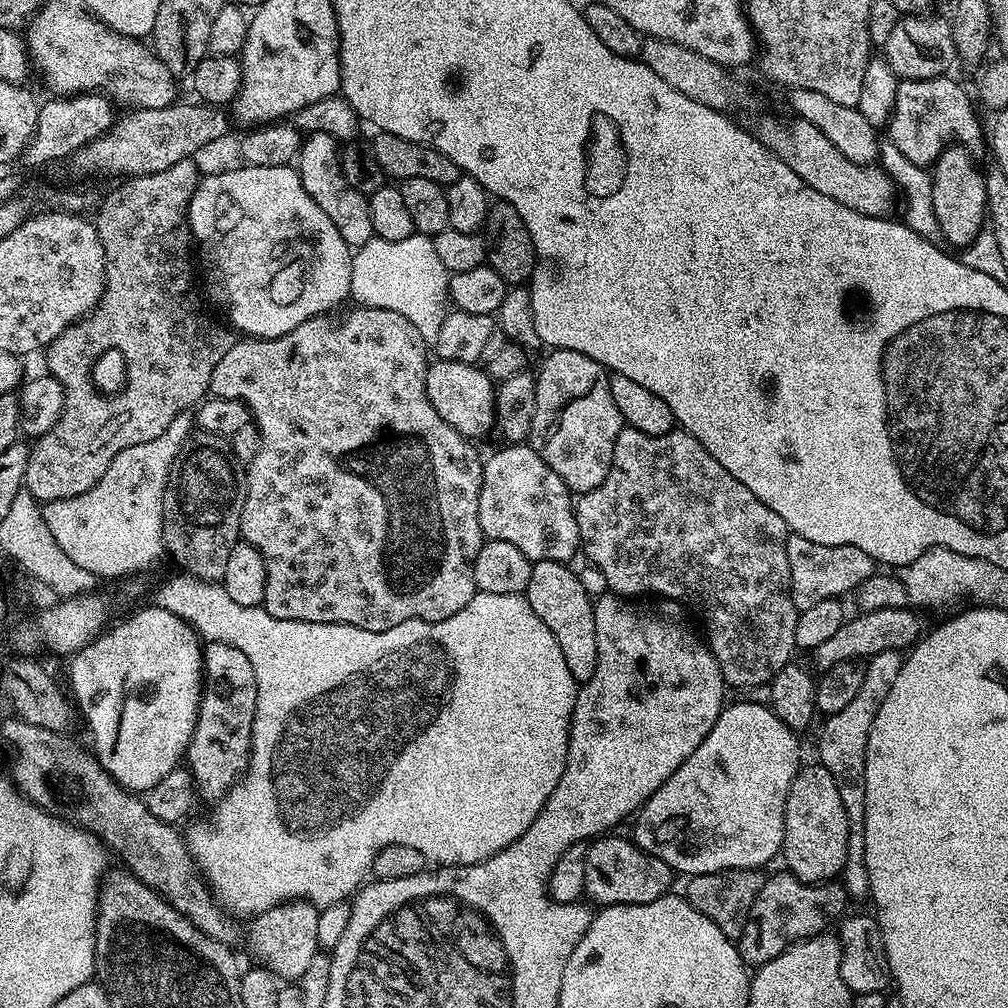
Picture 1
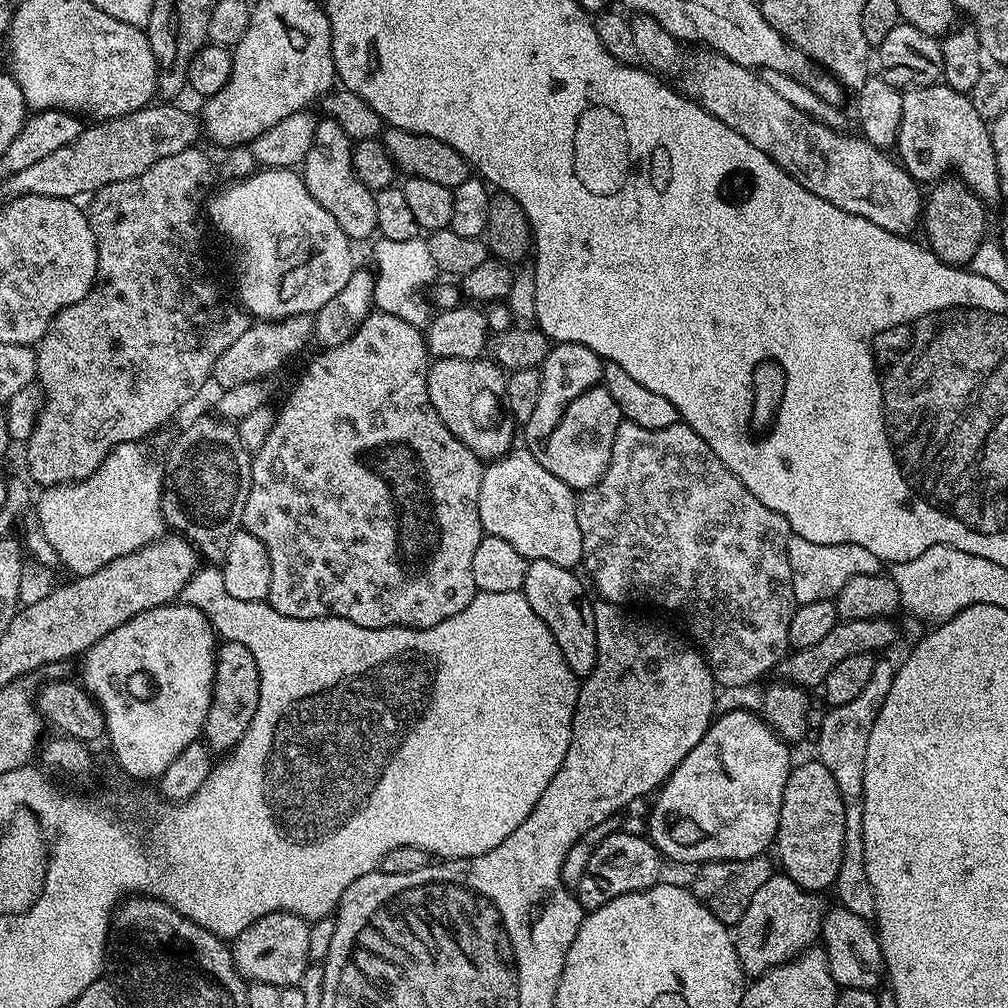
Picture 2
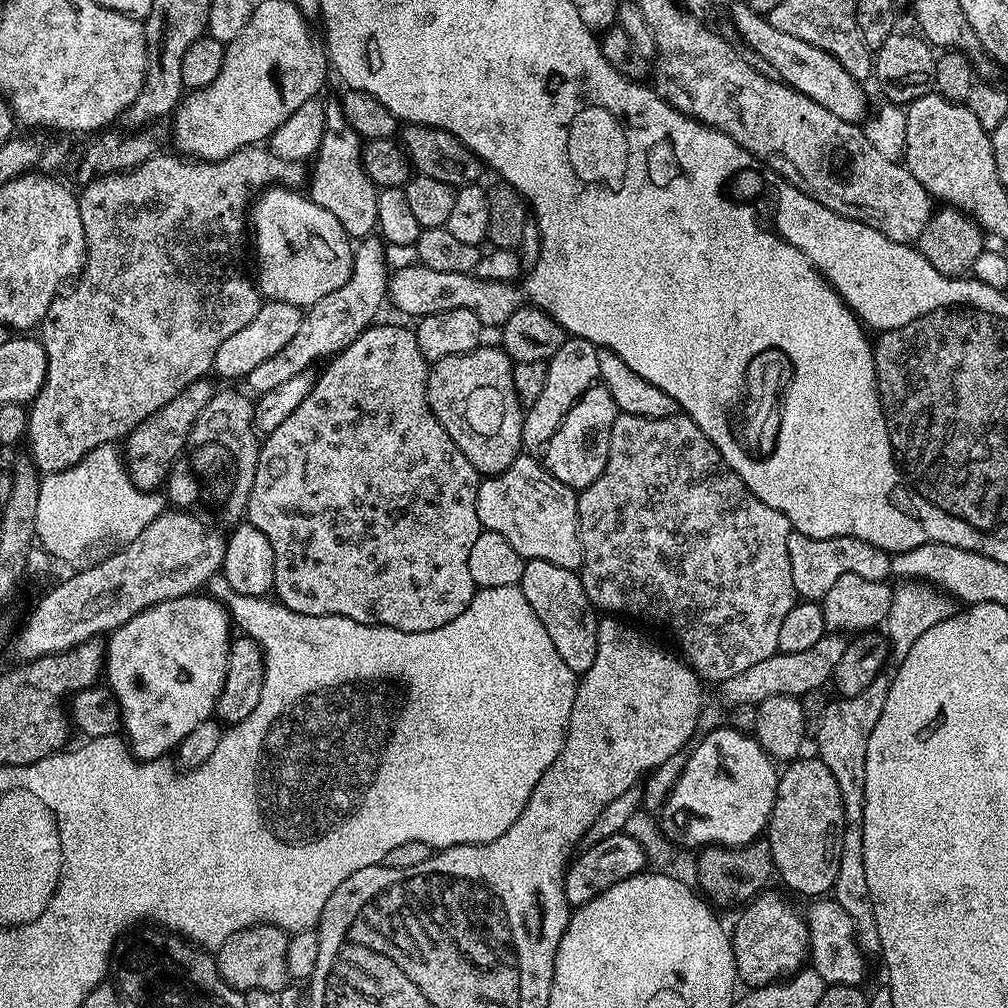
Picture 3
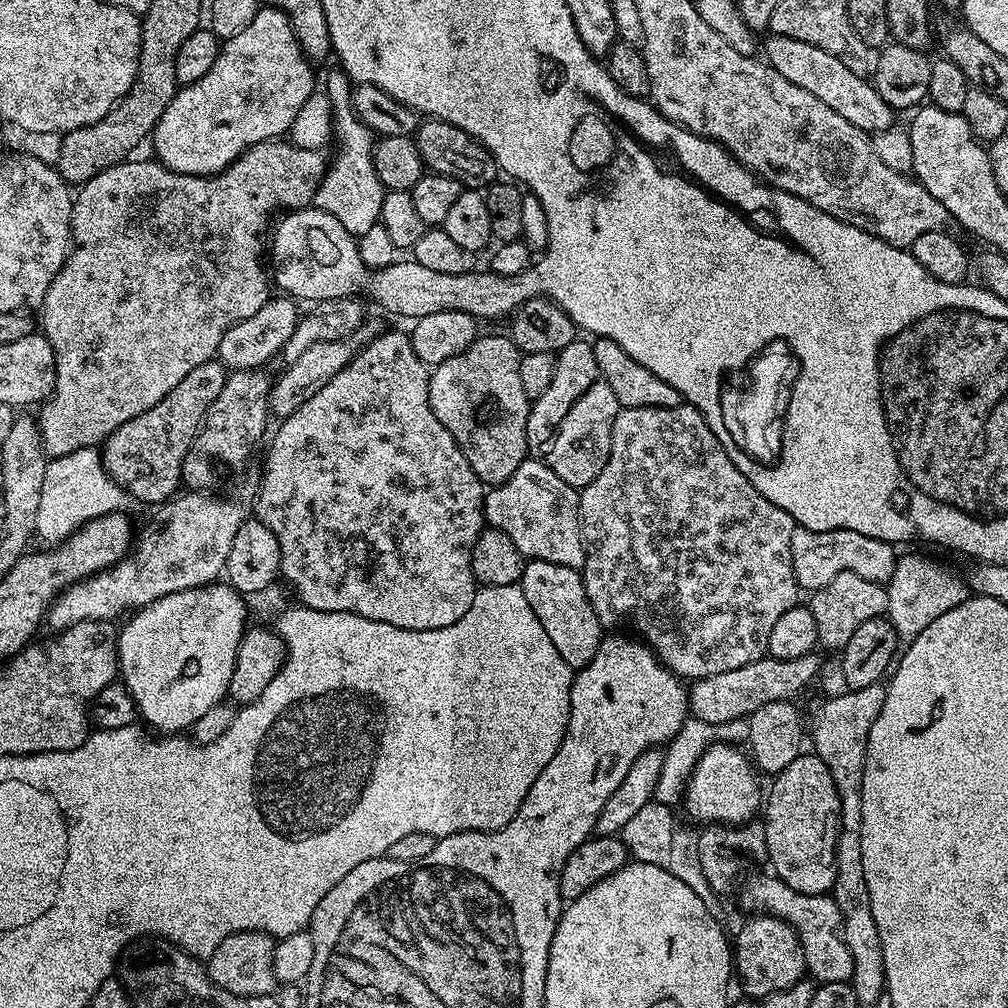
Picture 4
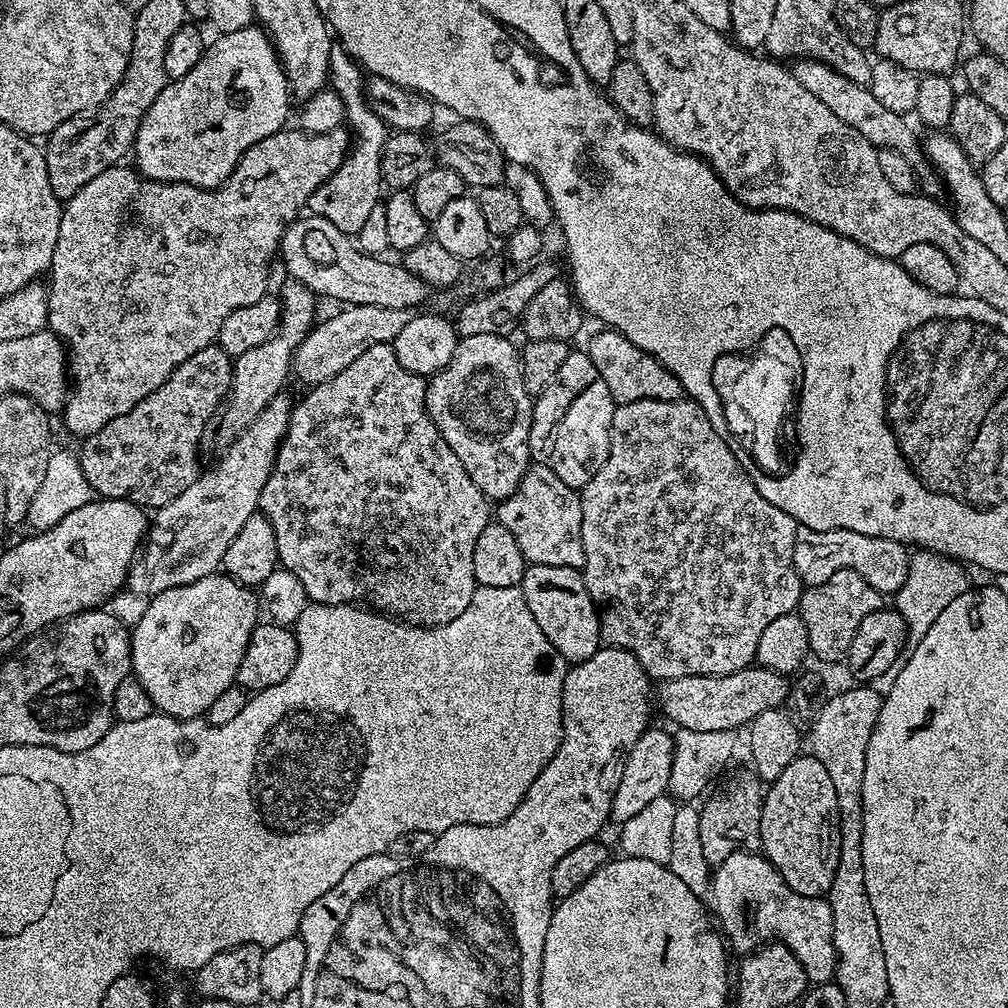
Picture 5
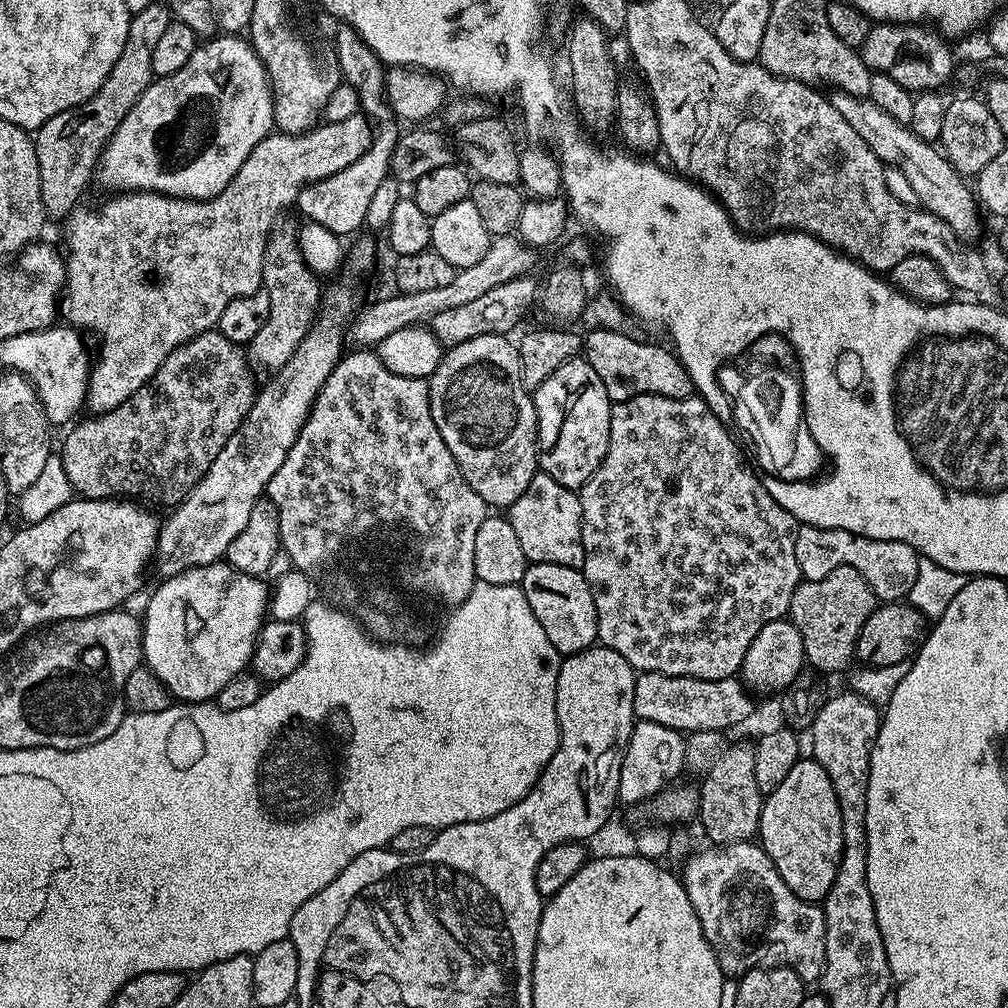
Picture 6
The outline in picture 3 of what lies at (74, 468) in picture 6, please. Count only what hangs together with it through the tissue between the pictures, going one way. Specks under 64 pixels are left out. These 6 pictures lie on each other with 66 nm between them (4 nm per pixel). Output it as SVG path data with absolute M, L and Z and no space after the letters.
M205 378L186 386L186 390L182 390L182 394L178 394L170 402L166 402L166 406L162 406L162 410L150 414L150 418L143 420L134 431L128 433L122 444L122 459L126 465L127 474L136 488L141 488L143 492L150 492L159 489L159 484L161 487L167 481L172 462L176 459L176 455L184 449L184 443L198 418L198 414L202 414L202 410L214 395L214 387L212 388L210 381L211 379Z

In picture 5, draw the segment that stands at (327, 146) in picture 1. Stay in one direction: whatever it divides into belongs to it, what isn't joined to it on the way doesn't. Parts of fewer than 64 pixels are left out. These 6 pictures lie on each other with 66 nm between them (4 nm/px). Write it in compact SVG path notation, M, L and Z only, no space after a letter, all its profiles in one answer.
M363 110L351 116L350 128L354 133L354 143L347 158L330 179L322 182L322 186L318 186L314 194L310 194L306 208L311 215L326 218L326 222L334 222L338 230L349 234L359 234L366 222L366 217L370 215L370 210L374 210L374 206L381 199L380 163L390 129L375 114Z

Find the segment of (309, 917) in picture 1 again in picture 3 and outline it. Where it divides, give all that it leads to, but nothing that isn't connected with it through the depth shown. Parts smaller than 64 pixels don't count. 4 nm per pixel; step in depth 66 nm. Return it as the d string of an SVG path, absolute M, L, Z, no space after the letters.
M255 924L236 932L230 938L226 938L226 942L215 953L216 965L222 978L231 988L239 988L243 993L259 988L280 993L290 984L286 966L289 939L289 933L273 924Z

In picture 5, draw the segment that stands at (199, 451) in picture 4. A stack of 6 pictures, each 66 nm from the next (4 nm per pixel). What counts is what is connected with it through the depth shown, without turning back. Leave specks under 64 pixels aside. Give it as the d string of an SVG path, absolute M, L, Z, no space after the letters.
M288 278L285 281L285 284L280 288L280 292L278 291L280 325L276 327L276 332L270 338L266 338L266 342L262 342L262 346L254 346L254 350L246 350L246 354L235 357L232 365L232 388L228 391L228 399L218 416L220 436L224 439L224 442L235 440L242 430L246 430L246 426L250 426L250 422L254 422L254 418L258 418L258 414L262 414L262 410L266 410L266 406L275 396L279 396L285 391L284 383L290 380L294 354L300 343L308 337L308 333L317 323L316 303L318 303L318 297L316 293L297 280Z

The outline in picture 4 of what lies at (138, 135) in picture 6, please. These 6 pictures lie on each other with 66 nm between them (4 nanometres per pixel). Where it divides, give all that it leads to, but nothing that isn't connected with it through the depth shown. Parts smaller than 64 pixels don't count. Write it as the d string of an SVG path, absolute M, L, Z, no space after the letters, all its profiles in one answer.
M261 7L246 30L238 30L238 34L221 43L214 66L210 66L202 78L193 84L177 87L176 97L166 106L166 110L162 110L162 118L150 137L150 145L156 151L155 159L178 174L215 176L250 146L283 137L298 110L302 110L302 102L306 102L317 87L307 64L285 14L276 8Z

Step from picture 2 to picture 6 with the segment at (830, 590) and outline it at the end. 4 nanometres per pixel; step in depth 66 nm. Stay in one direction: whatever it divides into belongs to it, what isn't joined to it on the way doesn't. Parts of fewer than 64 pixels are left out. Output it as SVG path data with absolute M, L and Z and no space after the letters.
M800 524L797 527L794 554L798 558L798 566L803 579L826 578L830 570L838 566L850 566L858 570L862 578L866 578L866 582L872 588L872 593L880 602L900 602L908 597L918 575L921 560L916 549L906 546L906 542L862 538L846 530L815 528L809 524Z

